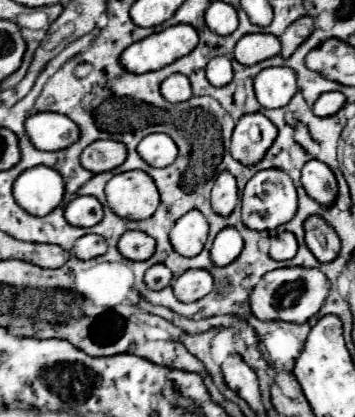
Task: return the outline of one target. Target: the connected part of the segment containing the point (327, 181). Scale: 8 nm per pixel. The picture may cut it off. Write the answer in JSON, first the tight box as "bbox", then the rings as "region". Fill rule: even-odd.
{"bbox":[302,161,338,207],"region":[[[308,161],[302,169],[302,185],[306,193],[322,207],[332,207],[338,197],[338,183],[328,165],[322,161]]]}

